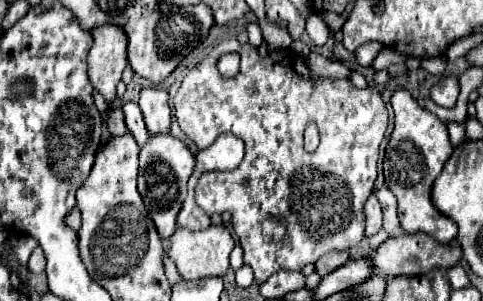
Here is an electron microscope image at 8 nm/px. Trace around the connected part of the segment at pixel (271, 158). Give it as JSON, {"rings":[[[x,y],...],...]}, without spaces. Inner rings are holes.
{"rings":[[[250,44],[246,46],[234,46],[234,50],[240,50],[240,72],[234,76],[234,78],[224,78],[216,64],[218,64],[218,58],[220,58],[220,50],[214,48],[198,66],[194,66],[176,98],[174,98],[174,108],[176,108],[176,118],[178,118],[178,124],[182,128],[182,132],[202,150],[206,146],[212,146],[214,140],[220,136],[220,134],[226,134],[226,132],[232,132],[236,136],[240,136],[246,144],[246,156],[244,160],[240,162],[240,166],[232,172],[204,172],[198,180],[198,186],[196,186],[196,202],[200,208],[204,208],[208,214],[214,214],[214,212],[232,212],[232,224],[234,224],[234,232],[236,236],[240,238],[240,244],[242,244],[242,250],[244,250],[244,264],[248,264],[252,270],[254,270],[254,282],[256,284],[262,284],[268,276],[272,276],[274,272],[278,270],[296,270],[300,272],[306,264],[314,264],[320,256],[324,256],[324,252],[332,252],[332,250],[348,250],[352,246],[356,246],[362,238],[364,238],[364,204],[368,200],[368,196],[372,194],[374,190],[374,180],[376,180],[376,160],[378,160],[378,146],[384,138],[384,132],[386,132],[386,126],[388,126],[388,110],[386,110],[386,104],[380,96],[380,92],[376,92],[374,88],[359,89],[351,84],[348,79],[345,79],[345,83],[342,80],[318,80],[316,84],[310,82],[310,69],[307,64],[302,64],[303,58],[296,56],[292,50],[276,50],[276,52],[268,52],[268,56],[260,58],[258,56],[258,50]],[[308,122],[316,122],[318,128],[320,128],[320,146],[314,150],[314,152],[306,152],[304,150],[304,128]],[[268,220],[278,220],[282,226],[284,226],[284,236],[282,238],[270,238],[266,240],[266,234],[264,234],[264,228],[262,224],[268,222]]]}

